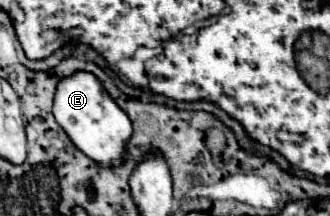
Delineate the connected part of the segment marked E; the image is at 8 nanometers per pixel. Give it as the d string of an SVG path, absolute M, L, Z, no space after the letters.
M75 71L71 77L63 77L55 91L53 105L55 121L65 129L69 139L81 149L85 155L101 161L101 165L119 165L125 155L125 145L133 133L131 121L127 113L111 99L111 95L103 89L99 79L87 71Z

